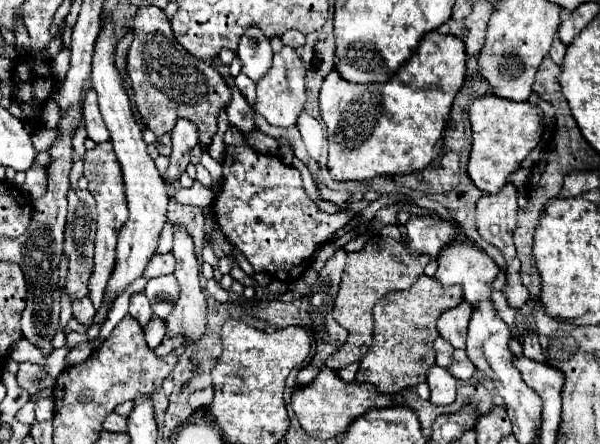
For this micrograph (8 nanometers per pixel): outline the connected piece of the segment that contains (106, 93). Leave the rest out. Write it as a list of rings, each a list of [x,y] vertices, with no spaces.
[[[107,20],[105,28],[101,30],[97,44],[95,44],[95,54],[93,54],[93,88],[99,98],[99,110],[101,116],[107,124],[107,130],[111,134],[111,144],[117,154],[117,160],[123,168],[123,178],[125,178],[125,192],[127,192],[127,206],[129,206],[129,220],[123,226],[123,232],[119,232],[119,244],[117,244],[117,266],[111,276],[111,286],[107,288],[107,302],[103,304],[103,310],[95,314],[95,322],[103,322],[107,316],[107,304],[109,300],[115,300],[123,290],[143,276],[143,270],[147,268],[147,262],[155,256],[157,242],[159,242],[159,232],[165,224],[165,212],[167,212],[167,190],[165,182],[159,176],[159,170],[155,168],[153,160],[147,154],[147,144],[143,142],[143,132],[135,122],[135,116],[131,112],[129,98],[121,86],[119,72],[115,68],[115,32],[113,32],[113,22]]]

